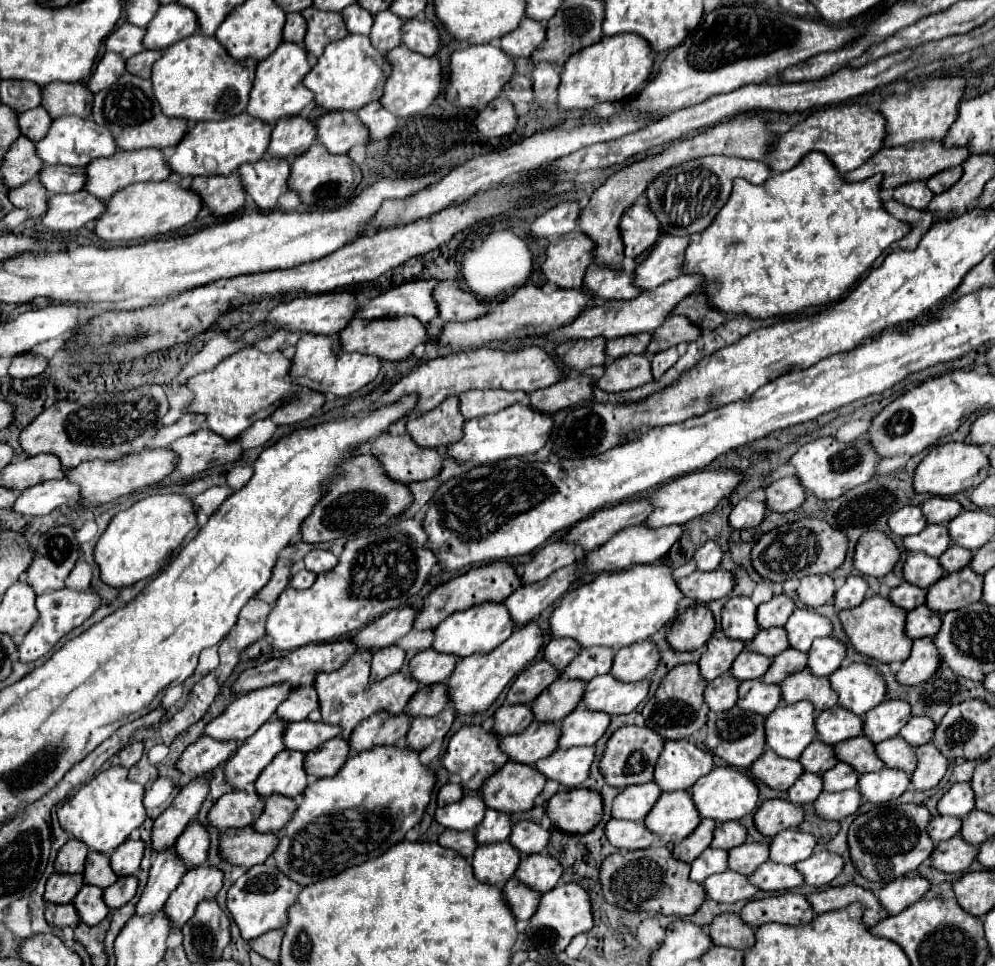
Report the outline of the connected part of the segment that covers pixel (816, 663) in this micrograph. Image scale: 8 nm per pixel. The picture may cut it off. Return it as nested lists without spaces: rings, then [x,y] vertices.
[[[833,637],[815,639],[809,649],[807,669],[815,673],[815,677],[827,677],[831,675],[845,657],[845,645],[835,641]]]

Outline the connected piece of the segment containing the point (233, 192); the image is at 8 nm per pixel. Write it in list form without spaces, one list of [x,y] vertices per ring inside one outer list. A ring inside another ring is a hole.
[[[231,173],[231,177],[195,177],[191,191],[201,197],[203,209],[211,215],[231,215],[245,203],[237,173]]]

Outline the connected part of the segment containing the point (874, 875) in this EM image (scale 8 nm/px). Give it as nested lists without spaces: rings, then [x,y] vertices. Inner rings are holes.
[[[889,805],[871,809],[855,817],[849,827],[849,855],[861,877],[869,881],[891,883],[911,871],[915,871],[933,851],[935,843],[927,837],[925,827],[929,823],[929,811],[923,805]]]

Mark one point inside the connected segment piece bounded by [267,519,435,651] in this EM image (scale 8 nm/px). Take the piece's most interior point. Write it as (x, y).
(375, 574)

